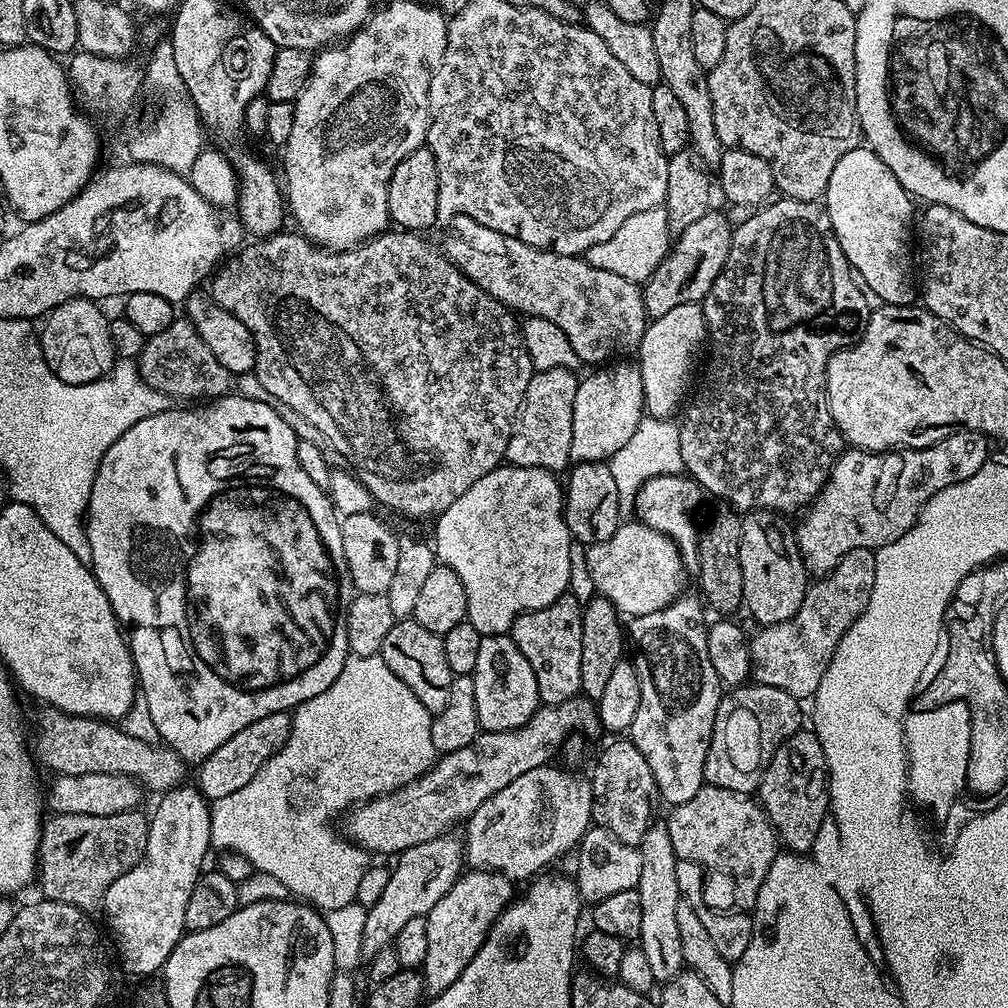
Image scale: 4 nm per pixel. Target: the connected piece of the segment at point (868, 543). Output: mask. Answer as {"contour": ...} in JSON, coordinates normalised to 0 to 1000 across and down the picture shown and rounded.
{"contour":[[[955,427],[941,428],[931,438],[918,444],[895,444],[883,448],[857,448],[854,444],[842,443],[834,448],[821,467],[821,476],[817,485],[809,496],[801,501],[794,520],[789,521],[790,537],[796,550],[798,563],[807,572],[816,573],[835,558],[843,546],[864,544],[866,546],[879,542],[883,538],[891,538],[899,526],[907,522],[913,505],[931,486],[938,486],[938,482],[946,482],[946,478],[954,478],[962,474],[962,470],[970,470],[974,458],[982,451],[981,434],[972,429]]]}

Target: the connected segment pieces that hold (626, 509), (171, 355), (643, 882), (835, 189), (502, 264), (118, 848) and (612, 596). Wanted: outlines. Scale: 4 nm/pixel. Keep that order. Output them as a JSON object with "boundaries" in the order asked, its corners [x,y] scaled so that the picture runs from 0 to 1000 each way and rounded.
{"boundaries":[[[[640,412],[632,427],[626,432],[625,438],[613,446],[602,457],[605,470],[609,470],[609,478],[613,481],[616,509],[623,510],[631,503],[631,491],[635,483],[645,474],[654,472],[674,472],[679,468],[677,458],[677,438],[675,438],[675,422],[670,416]]],[[[186,315],[171,317],[161,331],[146,334],[137,354],[137,364],[140,375],[168,395],[184,393],[187,399],[202,399],[207,395],[227,392],[232,385],[231,370],[226,369],[216,355],[212,355],[208,343],[200,339],[200,331],[196,331]]],[[[648,815],[633,840],[637,851],[637,867],[631,880],[633,891],[637,891],[637,927],[633,939],[641,946],[645,966],[649,966],[652,974],[662,974],[680,959],[677,931],[673,928],[673,899],[677,896],[671,862],[673,850],[665,835],[662,816]]],[[[860,145],[835,153],[827,173],[823,173],[815,201],[821,207],[831,244],[835,244],[835,252],[839,252],[856,285],[866,295],[869,293],[874,303],[908,303],[911,278],[907,273],[907,198],[887,177],[883,165]]],[[[453,214],[447,219],[446,226],[449,226],[448,234],[441,236],[438,249],[447,262],[454,264],[462,276],[469,278],[474,285],[482,288],[482,292],[486,292],[495,302],[501,302],[509,311],[520,310],[521,314],[533,313],[542,315],[542,319],[550,319],[550,323],[565,335],[569,351],[573,351],[580,362],[595,363],[608,355],[622,354],[626,345],[627,348],[634,346],[645,314],[632,279],[617,276],[617,272],[605,272],[605,268],[593,268],[593,264],[585,264],[582,257],[573,254],[559,254],[531,246],[514,236],[486,228],[465,214]]],[[[132,804],[129,806],[114,806],[113,808],[105,808],[98,810],[97,808],[56,808],[51,811],[53,813],[43,818],[40,826],[40,844],[38,846],[38,878],[42,884],[43,892],[57,893],[63,897],[68,897],[74,901],[81,901],[84,903],[92,903],[91,901],[98,902],[103,896],[103,888],[110,878],[117,873],[121,868],[129,864],[131,860],[142,851],[143,844],[146,837],[146,825],[148,811],[139,807],[139,804]]],[[[634,518],[616,519],[605,534],[596,540],[584,540],[579,552],[579,560],[583,563],[583,571],[587,574],[590,586],[599,591],[612,607],[623,613],[649,609],[649,605],[657,605],[662,599],[670,597],[671,592],[680,586],[679,583],[679,560],[680,553],[675,550],[675,543],[671,537],[666,536],[661,530],[649,526],[645,522]]]]}

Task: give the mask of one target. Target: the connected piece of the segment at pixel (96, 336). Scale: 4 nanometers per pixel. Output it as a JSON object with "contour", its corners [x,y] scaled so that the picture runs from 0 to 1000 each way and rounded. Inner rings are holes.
{"contour":[[[83,295],[67,297],[53,306],[43,316],[42,331],[38,340],[52,370],[66,382],[84,382],[106,372],[116,356],[109,335],[108,314],[98,307],[94,299]]]}

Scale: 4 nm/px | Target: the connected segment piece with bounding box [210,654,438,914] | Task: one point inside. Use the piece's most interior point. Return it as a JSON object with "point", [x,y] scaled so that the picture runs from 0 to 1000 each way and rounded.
{"point":[364,729]}

